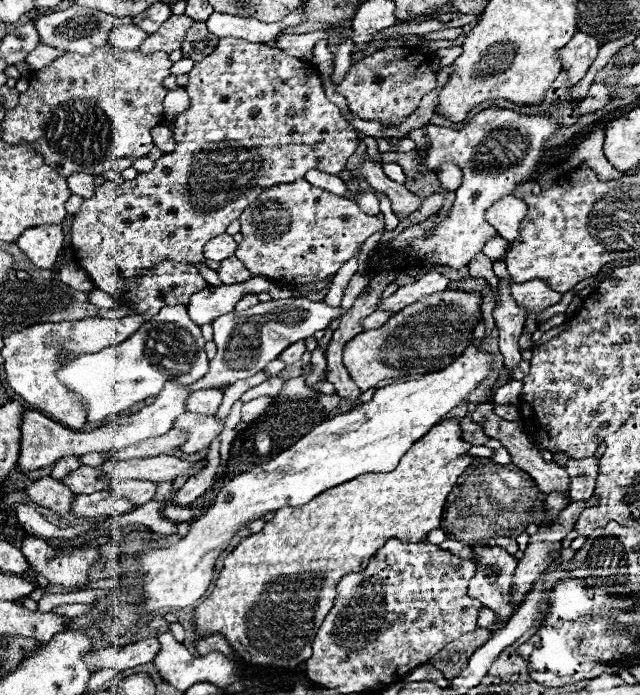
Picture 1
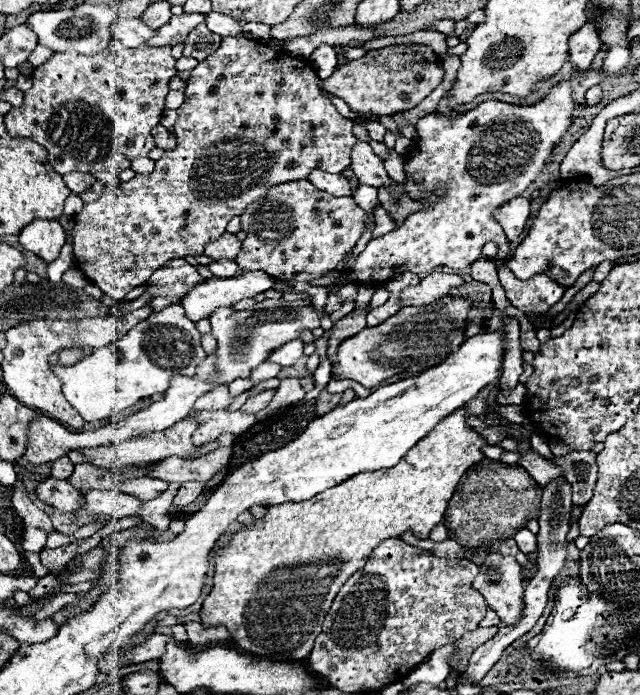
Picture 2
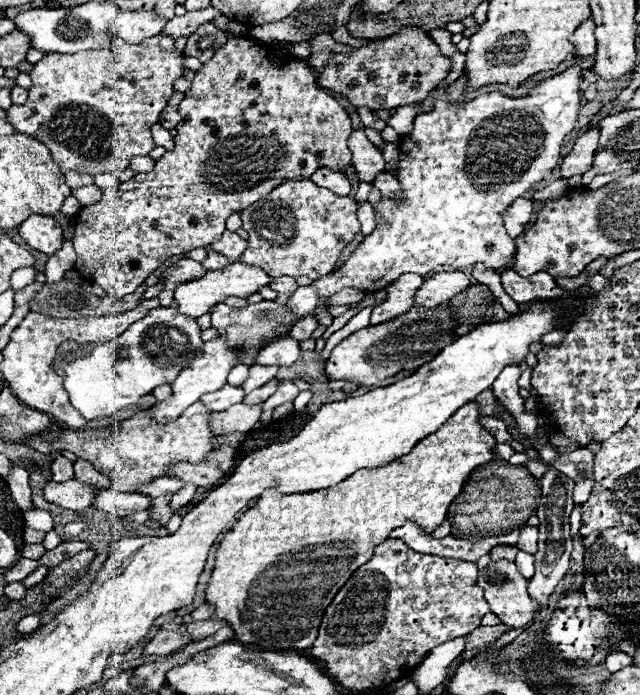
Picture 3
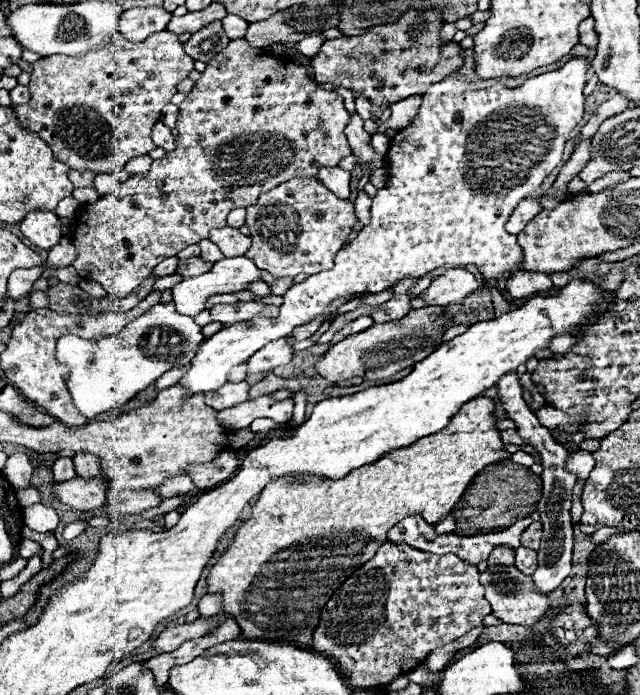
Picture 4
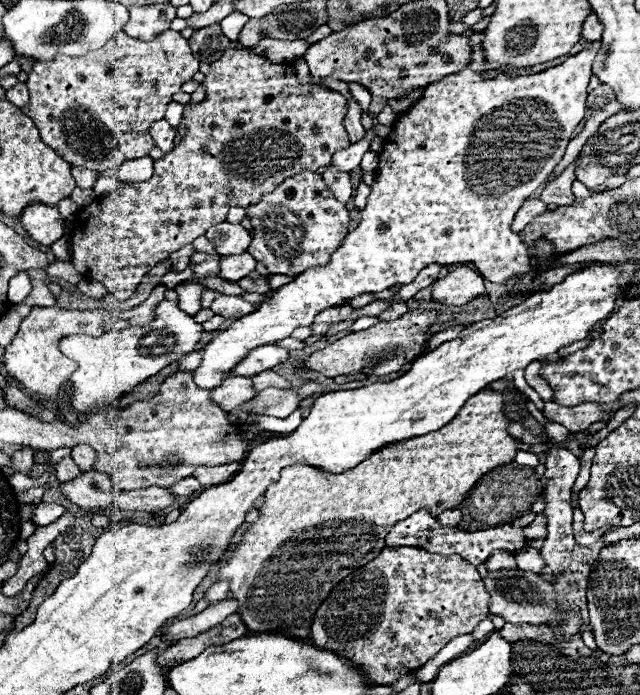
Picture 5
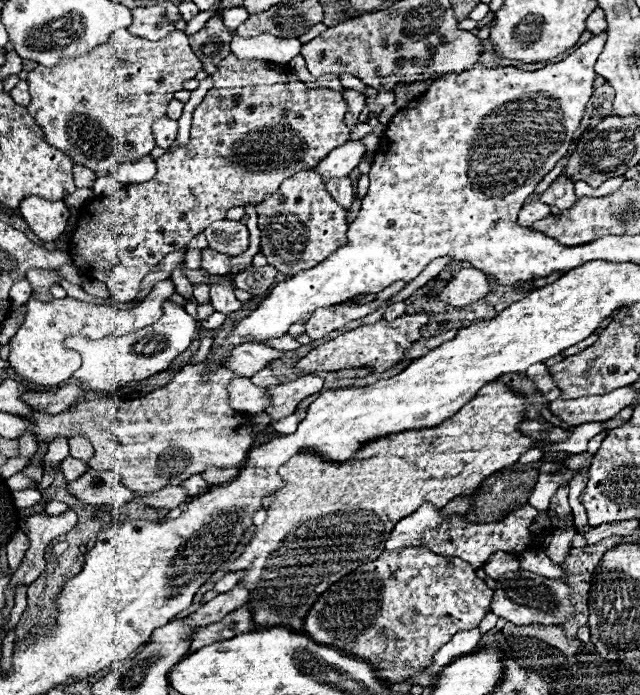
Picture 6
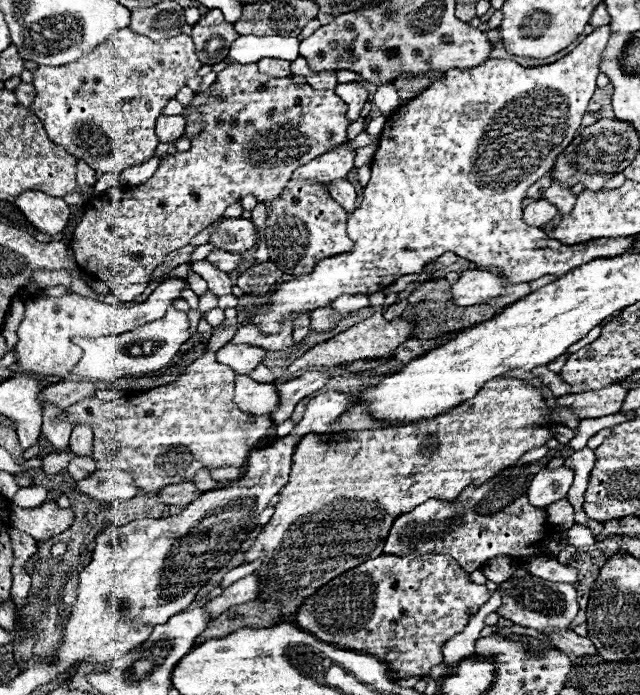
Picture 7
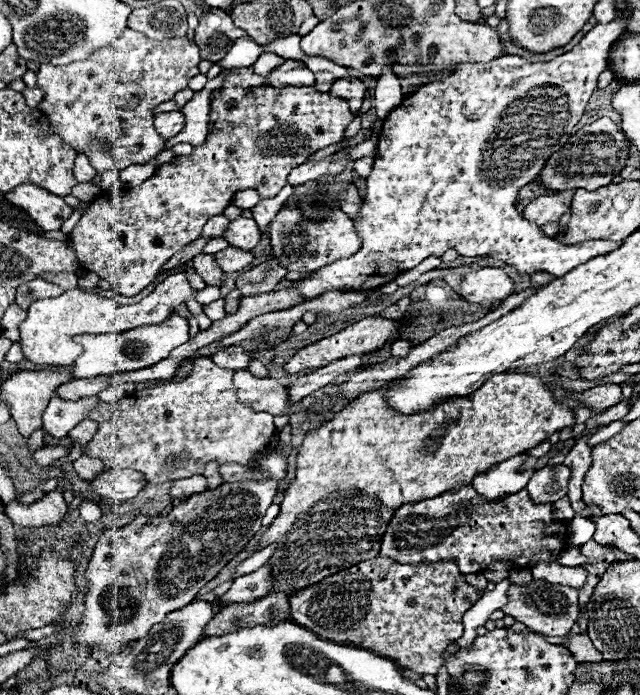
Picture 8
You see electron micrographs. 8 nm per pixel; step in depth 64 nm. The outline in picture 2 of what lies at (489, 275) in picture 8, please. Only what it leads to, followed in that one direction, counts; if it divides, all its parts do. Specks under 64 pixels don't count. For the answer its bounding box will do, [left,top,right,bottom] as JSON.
[400,272,464,306]

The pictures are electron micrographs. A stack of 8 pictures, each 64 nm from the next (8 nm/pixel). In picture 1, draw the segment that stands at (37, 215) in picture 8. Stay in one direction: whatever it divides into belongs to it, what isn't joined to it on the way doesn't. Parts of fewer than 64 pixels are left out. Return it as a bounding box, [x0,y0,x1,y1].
[18,226,64,270]

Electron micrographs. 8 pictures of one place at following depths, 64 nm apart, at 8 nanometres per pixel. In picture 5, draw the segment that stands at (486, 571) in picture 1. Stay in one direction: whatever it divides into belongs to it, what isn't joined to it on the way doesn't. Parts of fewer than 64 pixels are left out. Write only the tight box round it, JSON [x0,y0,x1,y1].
[482,568,558,624]

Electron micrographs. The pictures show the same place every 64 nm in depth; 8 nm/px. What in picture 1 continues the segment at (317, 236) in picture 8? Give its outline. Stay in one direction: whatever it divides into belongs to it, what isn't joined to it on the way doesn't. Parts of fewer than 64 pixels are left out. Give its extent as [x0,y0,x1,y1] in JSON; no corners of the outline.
[236,180,384,284]

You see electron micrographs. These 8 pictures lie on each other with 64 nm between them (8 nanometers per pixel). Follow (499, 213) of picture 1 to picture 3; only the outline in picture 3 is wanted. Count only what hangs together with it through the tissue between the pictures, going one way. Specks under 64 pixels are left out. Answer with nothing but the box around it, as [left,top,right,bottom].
[504,198,532,238]

